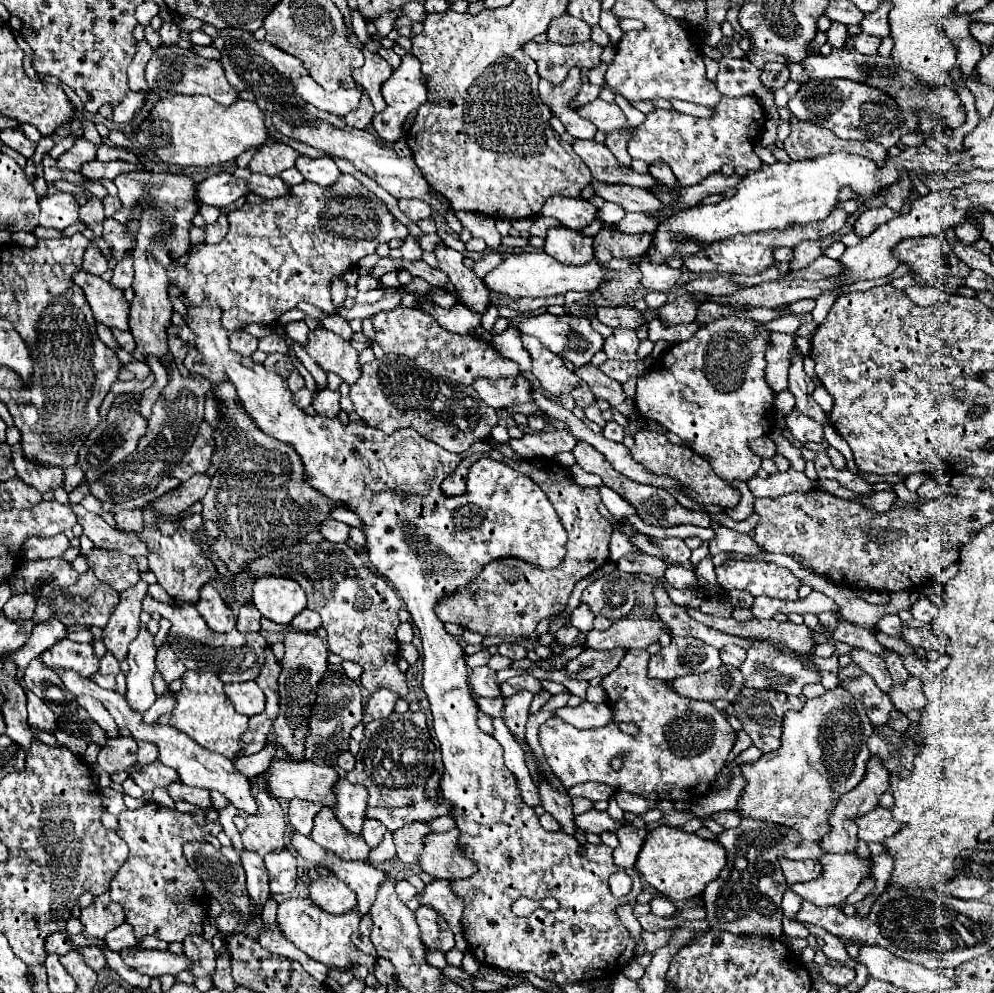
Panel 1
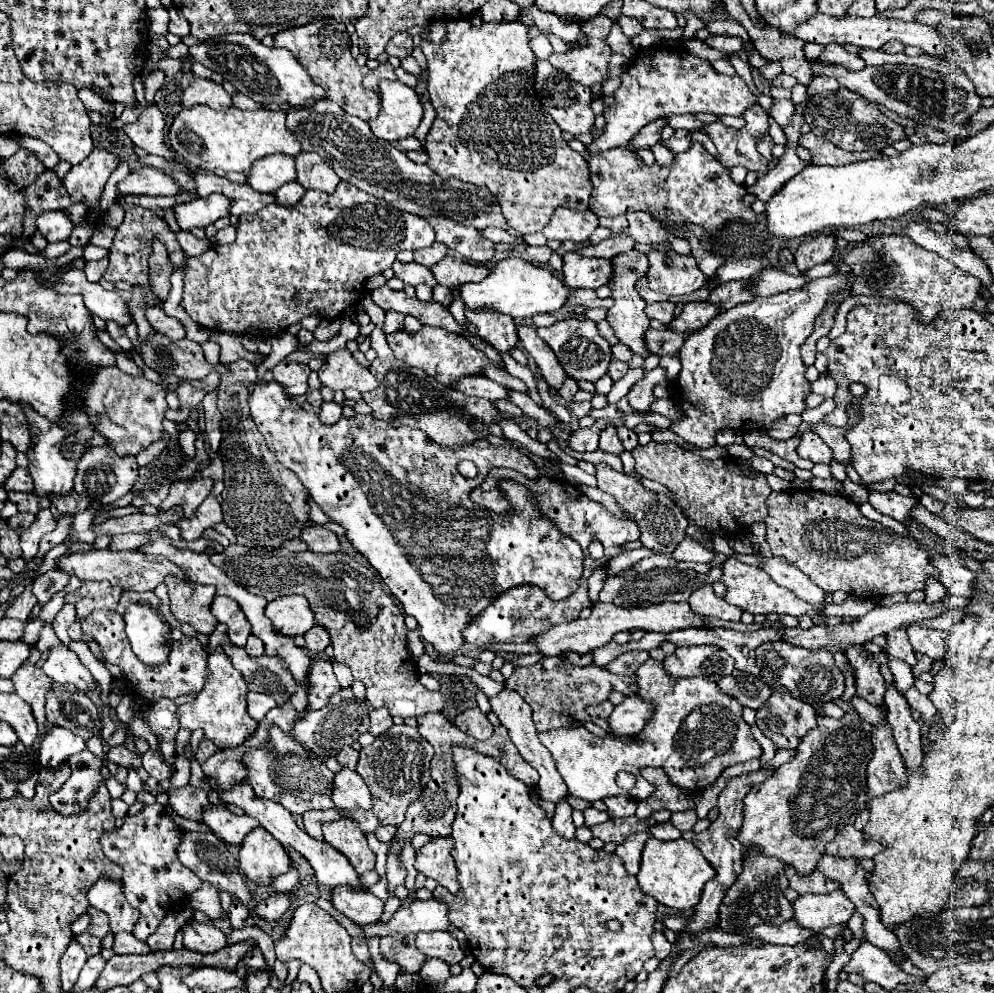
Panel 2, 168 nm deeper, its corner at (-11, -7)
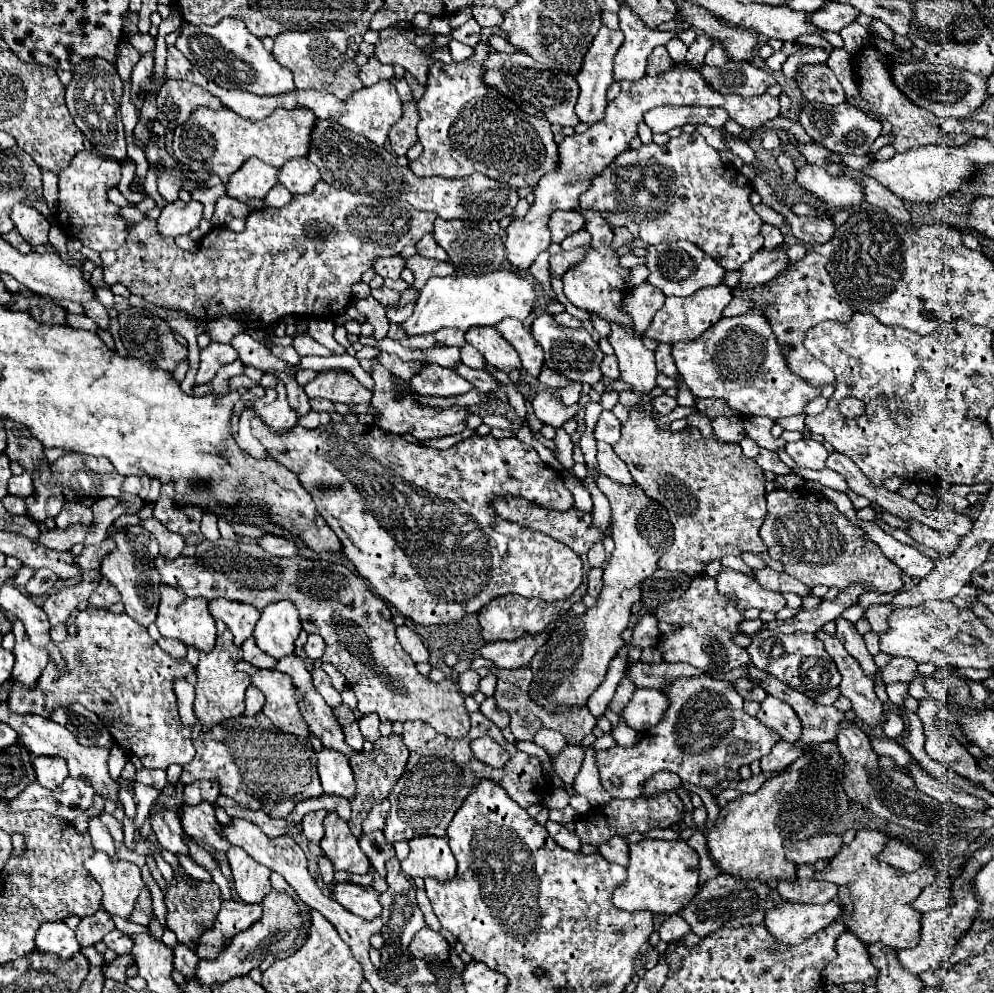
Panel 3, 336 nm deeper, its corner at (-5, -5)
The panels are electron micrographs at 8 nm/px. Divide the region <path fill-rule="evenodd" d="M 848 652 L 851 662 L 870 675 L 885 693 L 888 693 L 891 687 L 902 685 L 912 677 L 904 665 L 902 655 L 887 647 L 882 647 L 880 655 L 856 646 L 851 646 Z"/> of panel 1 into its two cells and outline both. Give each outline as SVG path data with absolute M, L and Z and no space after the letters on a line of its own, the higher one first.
M851 646L848 652L851 656L851 662L855 663L861 671L870 675L877 686L888 693L894 685L881 656L856 646Z
M882 647L880 656L883 662L885 662L894 686L902 685L902 683L905 683L905 681L912 677L909 671L907 671L906 665L904 665L902 655L899 653L891 651L887 647Z

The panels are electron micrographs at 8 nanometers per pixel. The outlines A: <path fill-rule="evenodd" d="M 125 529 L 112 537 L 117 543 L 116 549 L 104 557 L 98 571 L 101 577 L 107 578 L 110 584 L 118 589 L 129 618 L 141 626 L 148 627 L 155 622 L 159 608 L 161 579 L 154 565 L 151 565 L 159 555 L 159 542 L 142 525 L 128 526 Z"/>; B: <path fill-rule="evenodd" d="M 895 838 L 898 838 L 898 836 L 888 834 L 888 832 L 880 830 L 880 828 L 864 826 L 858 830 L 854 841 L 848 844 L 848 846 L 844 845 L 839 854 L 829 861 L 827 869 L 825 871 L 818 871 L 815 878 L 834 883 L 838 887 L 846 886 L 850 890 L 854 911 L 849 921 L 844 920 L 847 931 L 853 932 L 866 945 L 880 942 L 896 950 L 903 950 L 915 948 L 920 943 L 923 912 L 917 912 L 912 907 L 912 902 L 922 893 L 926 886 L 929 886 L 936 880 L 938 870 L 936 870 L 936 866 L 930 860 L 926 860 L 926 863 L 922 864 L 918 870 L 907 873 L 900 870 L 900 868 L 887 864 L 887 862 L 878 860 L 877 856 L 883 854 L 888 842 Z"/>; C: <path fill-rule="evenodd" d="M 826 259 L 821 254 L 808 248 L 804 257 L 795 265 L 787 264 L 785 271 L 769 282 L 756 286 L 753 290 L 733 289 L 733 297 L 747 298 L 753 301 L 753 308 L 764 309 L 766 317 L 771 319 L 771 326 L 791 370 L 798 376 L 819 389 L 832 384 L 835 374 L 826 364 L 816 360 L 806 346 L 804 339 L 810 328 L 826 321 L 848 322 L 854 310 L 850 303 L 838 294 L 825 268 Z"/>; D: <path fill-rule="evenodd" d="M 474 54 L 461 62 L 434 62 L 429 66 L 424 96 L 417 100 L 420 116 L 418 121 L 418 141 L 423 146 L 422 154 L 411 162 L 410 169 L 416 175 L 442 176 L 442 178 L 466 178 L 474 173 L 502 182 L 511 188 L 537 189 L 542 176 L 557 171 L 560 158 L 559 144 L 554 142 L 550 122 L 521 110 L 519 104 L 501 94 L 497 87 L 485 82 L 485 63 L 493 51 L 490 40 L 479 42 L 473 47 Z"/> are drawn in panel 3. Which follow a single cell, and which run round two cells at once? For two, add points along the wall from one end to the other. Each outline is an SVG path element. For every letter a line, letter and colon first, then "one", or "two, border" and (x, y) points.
A: one
B: one
C: one
D: one

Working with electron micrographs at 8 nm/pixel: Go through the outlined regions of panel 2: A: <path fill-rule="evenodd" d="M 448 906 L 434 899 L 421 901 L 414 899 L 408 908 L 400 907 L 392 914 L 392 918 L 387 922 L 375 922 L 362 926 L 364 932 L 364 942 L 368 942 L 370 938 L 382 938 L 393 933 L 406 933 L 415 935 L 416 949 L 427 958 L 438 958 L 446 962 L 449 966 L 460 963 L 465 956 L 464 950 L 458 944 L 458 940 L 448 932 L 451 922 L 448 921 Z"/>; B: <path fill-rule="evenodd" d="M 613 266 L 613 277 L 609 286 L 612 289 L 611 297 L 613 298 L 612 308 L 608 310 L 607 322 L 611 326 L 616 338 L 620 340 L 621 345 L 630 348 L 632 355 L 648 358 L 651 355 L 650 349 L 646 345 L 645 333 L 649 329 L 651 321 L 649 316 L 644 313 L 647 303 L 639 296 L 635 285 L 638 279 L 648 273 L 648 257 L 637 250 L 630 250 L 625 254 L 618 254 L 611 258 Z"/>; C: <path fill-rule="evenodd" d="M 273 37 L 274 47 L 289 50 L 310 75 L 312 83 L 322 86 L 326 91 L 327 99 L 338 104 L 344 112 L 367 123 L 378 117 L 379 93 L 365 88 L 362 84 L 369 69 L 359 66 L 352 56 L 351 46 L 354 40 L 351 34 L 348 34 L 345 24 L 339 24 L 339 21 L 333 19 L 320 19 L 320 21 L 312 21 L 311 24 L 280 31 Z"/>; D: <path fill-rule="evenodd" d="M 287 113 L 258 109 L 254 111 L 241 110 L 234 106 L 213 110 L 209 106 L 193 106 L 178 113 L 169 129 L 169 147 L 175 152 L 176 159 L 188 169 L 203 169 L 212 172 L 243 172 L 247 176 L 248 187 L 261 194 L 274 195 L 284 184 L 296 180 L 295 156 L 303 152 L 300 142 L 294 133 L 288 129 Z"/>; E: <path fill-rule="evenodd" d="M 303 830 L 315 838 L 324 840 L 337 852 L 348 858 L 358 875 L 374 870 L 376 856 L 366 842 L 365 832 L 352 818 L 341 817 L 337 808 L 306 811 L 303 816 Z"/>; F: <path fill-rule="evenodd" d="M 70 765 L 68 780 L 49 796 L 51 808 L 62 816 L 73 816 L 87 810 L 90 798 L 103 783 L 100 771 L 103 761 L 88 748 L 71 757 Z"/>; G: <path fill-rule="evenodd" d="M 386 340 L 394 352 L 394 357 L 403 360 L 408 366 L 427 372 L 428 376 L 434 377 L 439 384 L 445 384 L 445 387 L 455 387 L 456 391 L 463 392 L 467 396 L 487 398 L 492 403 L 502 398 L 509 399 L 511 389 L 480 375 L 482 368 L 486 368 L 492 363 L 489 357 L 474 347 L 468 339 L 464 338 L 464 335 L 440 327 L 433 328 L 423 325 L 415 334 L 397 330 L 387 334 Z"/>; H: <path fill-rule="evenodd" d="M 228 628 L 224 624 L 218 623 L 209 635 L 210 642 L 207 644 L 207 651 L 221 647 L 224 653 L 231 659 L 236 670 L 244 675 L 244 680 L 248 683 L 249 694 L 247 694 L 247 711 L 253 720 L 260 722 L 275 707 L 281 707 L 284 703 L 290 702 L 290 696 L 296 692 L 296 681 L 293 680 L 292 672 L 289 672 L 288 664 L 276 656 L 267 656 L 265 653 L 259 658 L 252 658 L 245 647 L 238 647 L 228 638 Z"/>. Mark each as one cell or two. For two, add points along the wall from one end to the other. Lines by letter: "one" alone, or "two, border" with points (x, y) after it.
A: two, border (447, 931), (418, 931), (414, 934)
B: one
C: one
D: two, border (294, 157), (281, 153), (268, 154), (257, 159), (245, 174)
E: two, border (341, 817), (328, 821), (322, 826), (323, 838)
F: one
G: two, border (479, 375), (465, 375), (455, 386)
H: two, border (249, 691), (257, 690), (267, 693), (277, 706)

